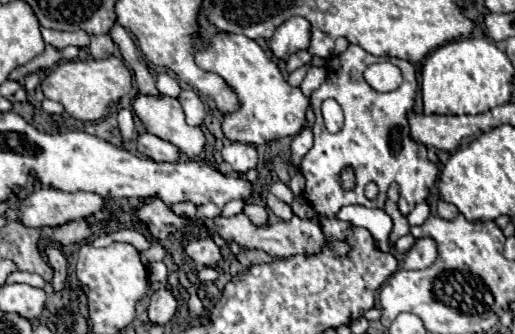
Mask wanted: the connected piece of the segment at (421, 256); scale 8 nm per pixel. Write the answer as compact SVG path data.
M418 238L418 240L414 242L414 246L406 252L402 268L408 268L408 270L428 268L428 266L434 264L436 256L438 256L436 242L434 242L432 238Z

